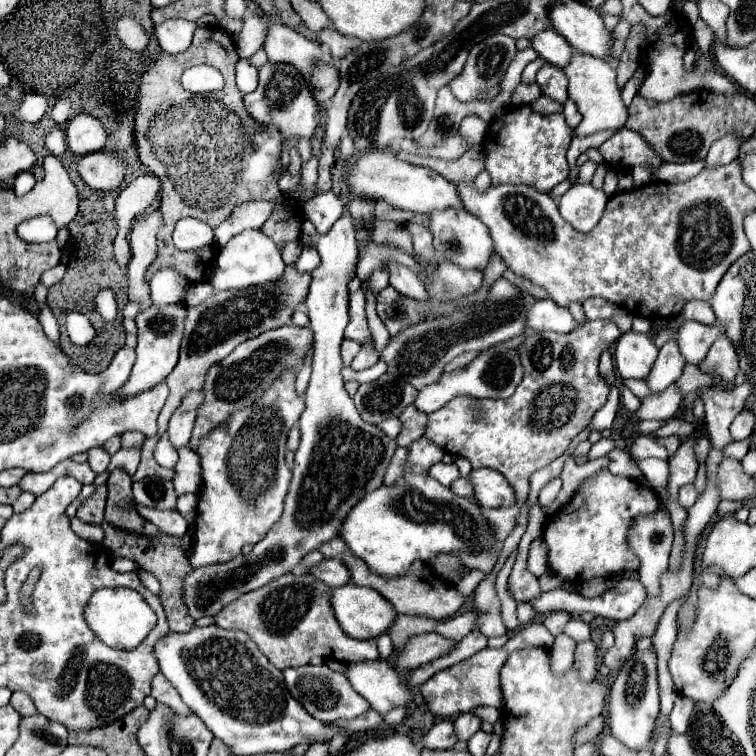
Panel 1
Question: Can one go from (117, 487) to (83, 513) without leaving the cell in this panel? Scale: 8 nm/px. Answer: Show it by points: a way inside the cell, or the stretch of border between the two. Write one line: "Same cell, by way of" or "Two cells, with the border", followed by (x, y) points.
Two cells, with the border (104, 521), (104, 510), (107, 500), (107, 485)

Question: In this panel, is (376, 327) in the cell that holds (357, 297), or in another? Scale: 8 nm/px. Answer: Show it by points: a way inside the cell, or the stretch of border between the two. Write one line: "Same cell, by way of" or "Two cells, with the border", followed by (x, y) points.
Two cells, with the border (366, 293), (365, 297), (367, 298), (367, 300), (365, 301), (365, 313), (367, 314), (367, 325), (369, 326), (369, 331), (371, 332), (371, 344)

